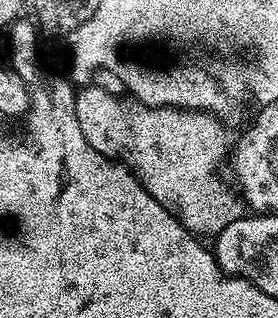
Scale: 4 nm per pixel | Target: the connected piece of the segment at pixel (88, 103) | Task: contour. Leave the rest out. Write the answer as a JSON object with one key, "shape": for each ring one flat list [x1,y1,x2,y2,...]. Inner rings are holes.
{"shape":[[89,83,76,90,75,115,79,115,79,128,83,130,83,139,91,143,104,157,120,159,142,179,153,177,161,169,161,164,165,161,165,140,169,137,169,181,148,181,144,182,144,187,148,193,163,207,179,218,181,224,190,233,198,238,212,238,221,233,227,223,235,223,243,215,243,201,236,192,233,193,221,182,221,177,217,174,217,168,221,164,226,164,231,153,231,139,229,143,229,129,221,122,220,116,208,111,198,111,196,109,175,109,170,108,169,121,165,118,166,110,152,105,143,105,136,99,128,96,116,97,113,93,108,93,105,89,100,89,95,83]]}

